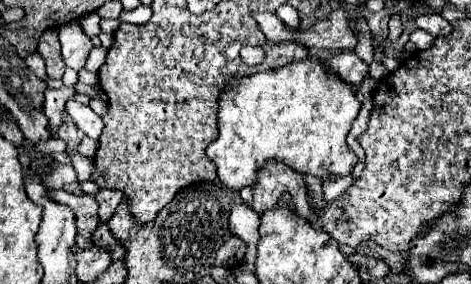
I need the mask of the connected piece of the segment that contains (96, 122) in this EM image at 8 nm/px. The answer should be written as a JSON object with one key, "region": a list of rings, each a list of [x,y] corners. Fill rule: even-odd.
{"region":[[[73,99],[67,101],[65,109],[67,109],[67,113],[73,117],[75,125],[77,125],[85,135],[89,135],[91,139],[99,139],[105,123],[103,123],[103,119],[101,119],[97,113],[93,113],[87,105],[81,105],[81,103],[73,101]]]}

